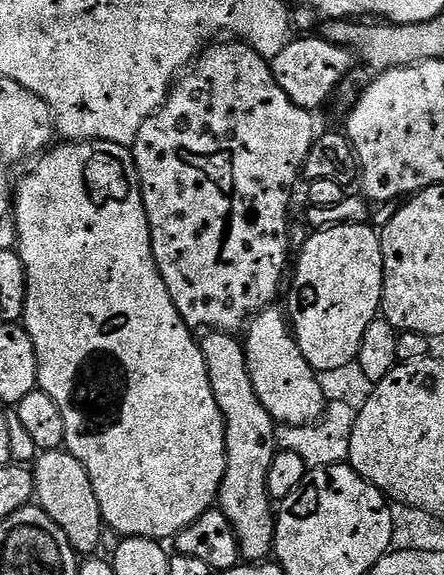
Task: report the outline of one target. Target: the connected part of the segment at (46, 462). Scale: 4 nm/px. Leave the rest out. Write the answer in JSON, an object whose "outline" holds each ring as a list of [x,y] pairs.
{"outline":[[[63,448],[60,450],[43,450],[37,455],[32,473],[34,475],[34,498],[37,505],[54,523],[64,536],[68,536],[68,544],[72,544],[75,554],[94,556],[99,553],[98,545],[102,542],[104,523],[100,512],[100,500],[96,500],[96,492],[92,489],[92,480],[88,480],[88,472],[76,456]]]}

